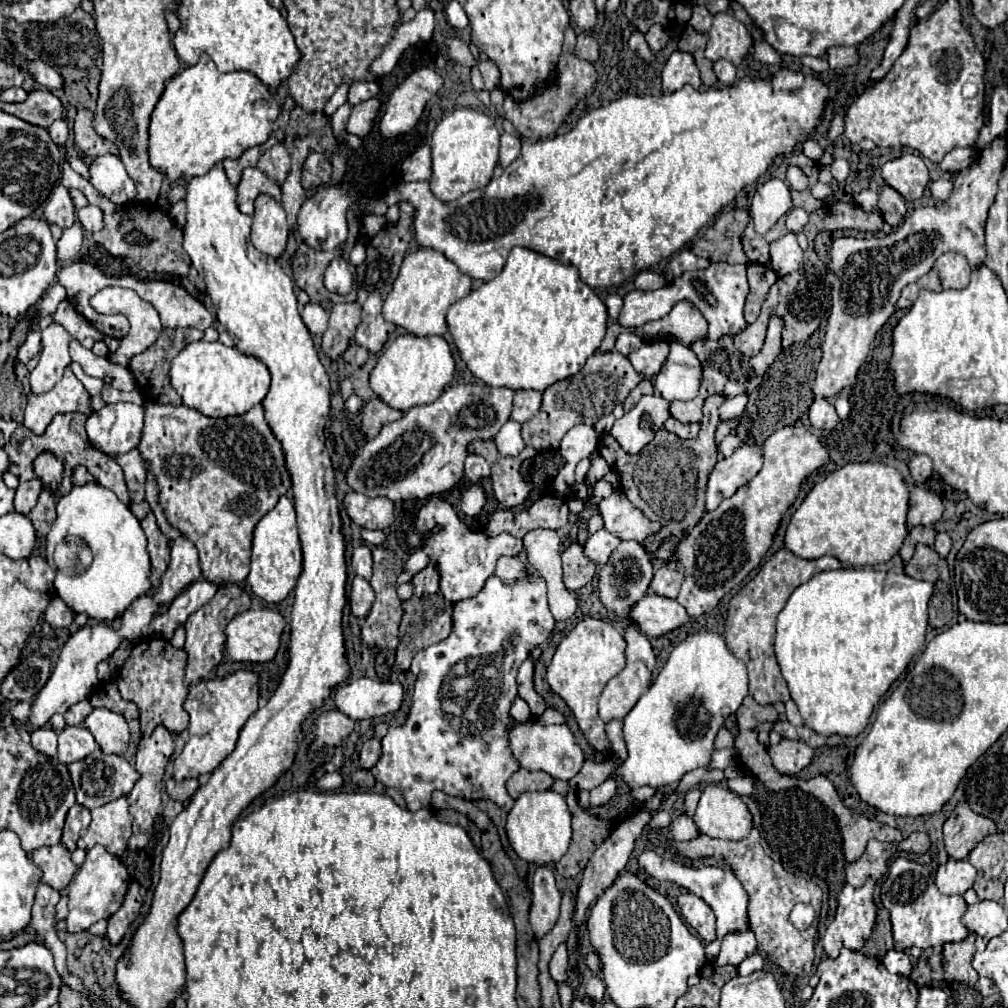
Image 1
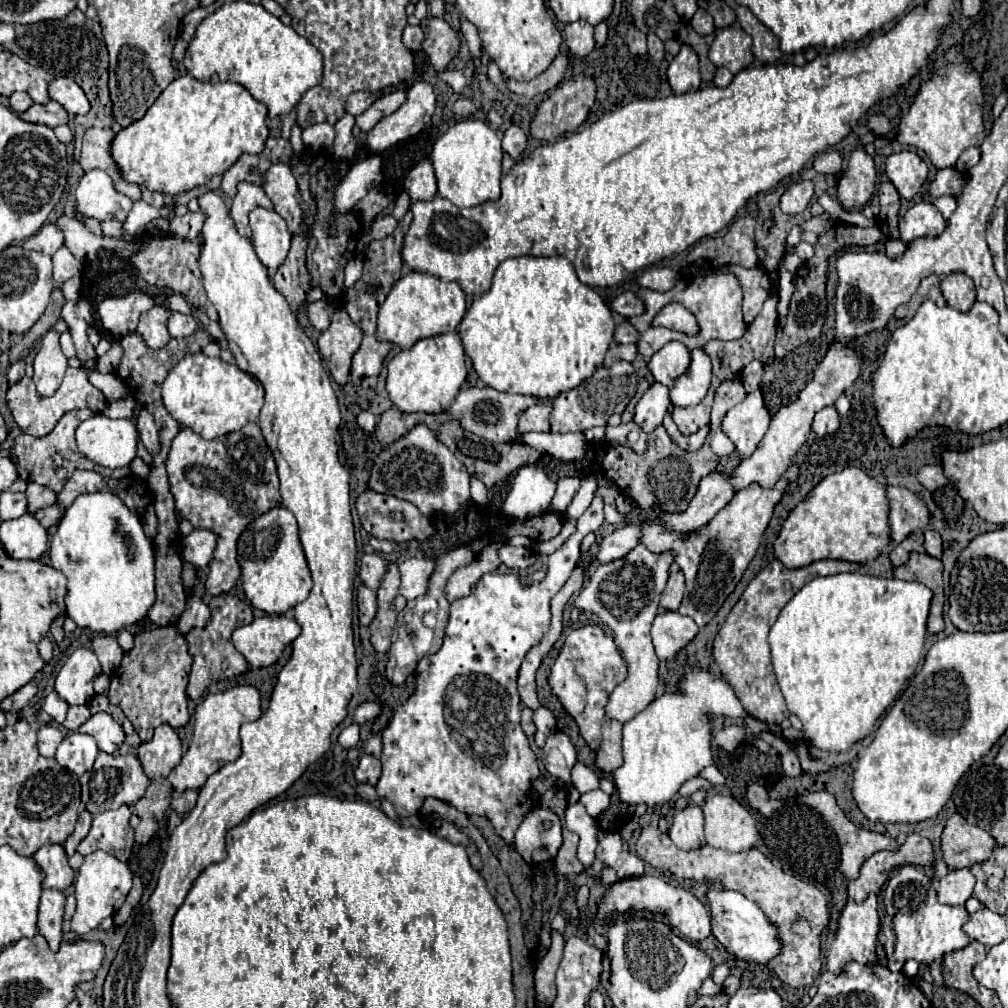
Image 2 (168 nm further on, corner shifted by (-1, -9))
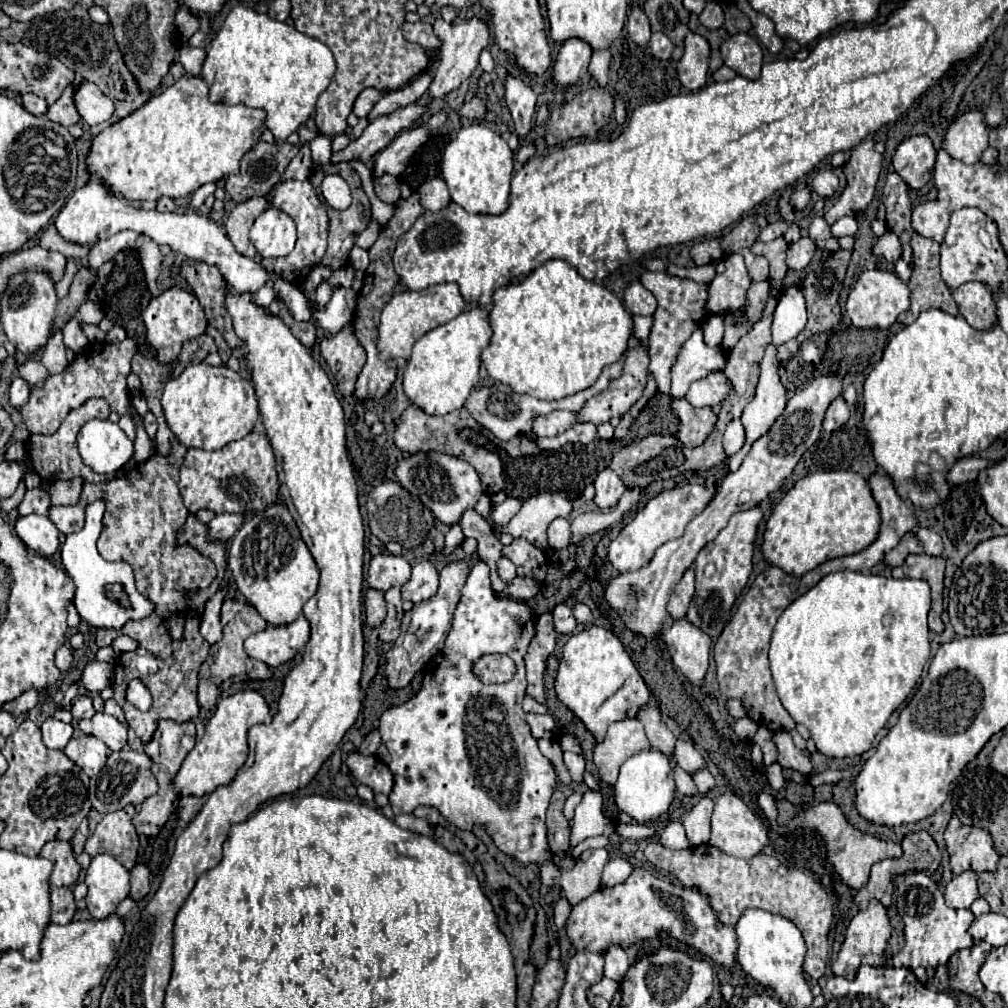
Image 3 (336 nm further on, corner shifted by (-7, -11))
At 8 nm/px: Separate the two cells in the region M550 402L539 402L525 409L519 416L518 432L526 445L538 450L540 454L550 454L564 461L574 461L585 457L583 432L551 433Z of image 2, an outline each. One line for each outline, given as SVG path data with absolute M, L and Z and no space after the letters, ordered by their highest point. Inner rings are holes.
M539 402L532 408L525 409L519 416L519 434L529 432L549 432L552 406L550 402Z
M529 432L520 436L526 445L538 450L540 454L550 454L564 461L574 461L585 457L584 447L588 443L583 432Z

